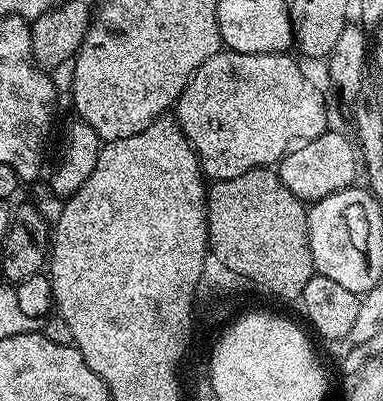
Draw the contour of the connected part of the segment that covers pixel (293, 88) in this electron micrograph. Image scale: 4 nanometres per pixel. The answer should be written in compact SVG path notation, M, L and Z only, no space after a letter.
M221 49L216 55L209 57L209 61L205 61L205 65L201 65L201 69L197 69L197 73L191 75L191 80L185 85L185 89L179 95L179 102L173 108L173 115L179 128L183 130L185 137L190 141L192 149L195 150L195 156L199 158L201 169L208 180L232 179L233 177L241 177L241 173L249 173L258 167L278 165L289 153L293 153L293 149L301 149L301 145L321 137L323 132L328 130L327 103L323 100L322 93L307 80L307 75L299 68L298 61L290 59L291 57L287 53L250 55L249 53L237 53L236 51Z

